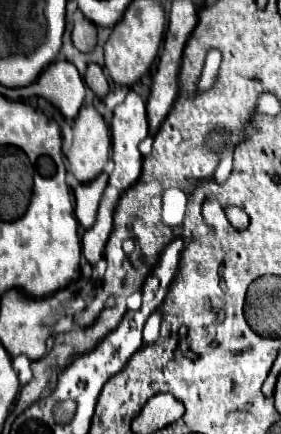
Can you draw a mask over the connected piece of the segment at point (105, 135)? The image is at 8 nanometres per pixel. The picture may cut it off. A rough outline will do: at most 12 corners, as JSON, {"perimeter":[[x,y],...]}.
{"perimeter":[[93,106],[73,120],[69,170],[95,180],[109,160],[109,130]]}

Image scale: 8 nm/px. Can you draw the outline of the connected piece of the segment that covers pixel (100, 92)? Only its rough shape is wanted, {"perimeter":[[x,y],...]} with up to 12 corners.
{"perimeter":[[89,64],[85,84],[97,98],[109,92],[107,76],[101,66]]}

